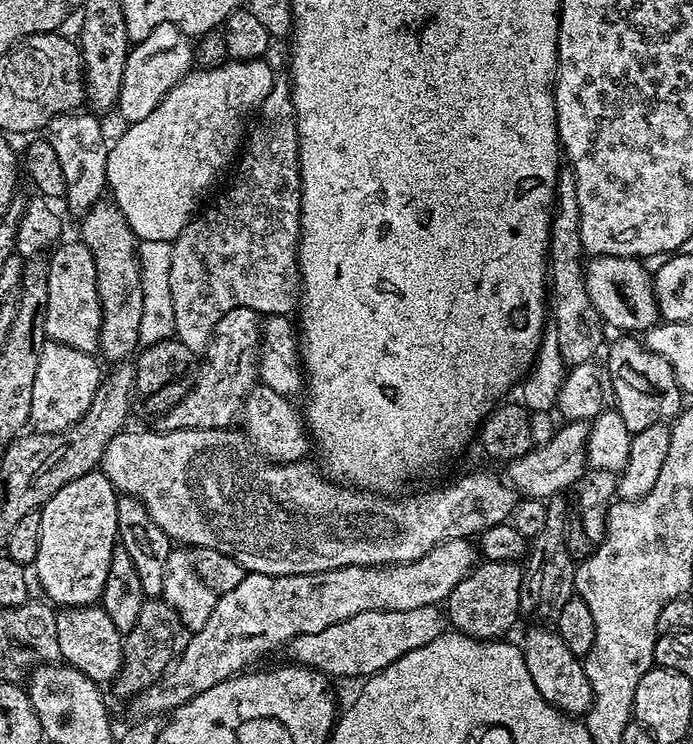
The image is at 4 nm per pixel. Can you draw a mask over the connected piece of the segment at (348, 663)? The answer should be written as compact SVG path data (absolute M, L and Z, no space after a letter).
M437 605L418 606L418 610L402 610L401 612L363 612L354 614L346 622L338 622L334 626L326 626L318 634L302 634L288 641L287 659L305 668L314 668L329 678L335 676L360 676L367 678L376 676L386 666L398 662L410 650L418 650L418 646L426 646L426 642L434 642L446 630L446 616Z

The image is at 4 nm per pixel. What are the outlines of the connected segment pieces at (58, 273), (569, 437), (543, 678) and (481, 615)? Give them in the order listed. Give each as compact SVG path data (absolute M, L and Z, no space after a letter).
M83 242L61 243L51 249L47 257L48 282L46 284L46 330L45 337L59 344L74 346L74 350L95 353L100 347L100 327L102 326L102 306L98 294L98 278L94 270L94 254Z
M586 420L561 423L550 442L535 445L522 454L522 458L511 461L507 465L506 476L517 493L524 498L547 501L548 497L561 495L563 490L571 489L586 471L589 427Z
M540 627L544 628L532 628L524 636L522 651L526 670L530 670L530 678L534 681L534 686L538 686L538 694L542 694L550 706L565 716L583 717L592 704L590 678L586 678L583 659L574 655L551 627Z
M510 560L477 563L470 575L462 578L462 582L458 582L458 586L454 586L448 595L447 619L451 627L464 636L475 640L499 640L507 637L507 632L515 626L524 591L524 569L519 563Z

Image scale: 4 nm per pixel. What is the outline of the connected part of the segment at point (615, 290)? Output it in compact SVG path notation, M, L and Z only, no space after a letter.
M594 256L584 266L586 292L594 310L609 329L617 328L620 334L642 334L661 323L653 279L653 273L635 256Z

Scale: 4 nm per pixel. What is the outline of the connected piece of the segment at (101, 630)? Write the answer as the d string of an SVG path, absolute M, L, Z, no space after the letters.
M99 606L86 608L61 607L56 612L56 625L58 626L58 650L60 660L65 664L82 670L91 680L104 686L106 682L115 681L120 667L124 661L124 636L110 622L110 614Z

